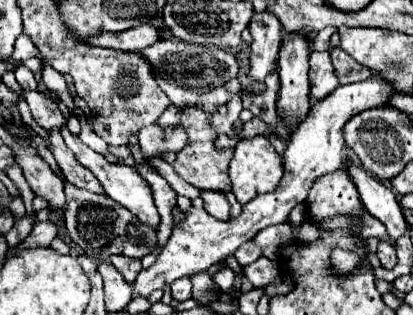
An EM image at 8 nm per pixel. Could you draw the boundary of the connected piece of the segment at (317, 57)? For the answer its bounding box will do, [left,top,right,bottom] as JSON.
[309,51,339,99]

